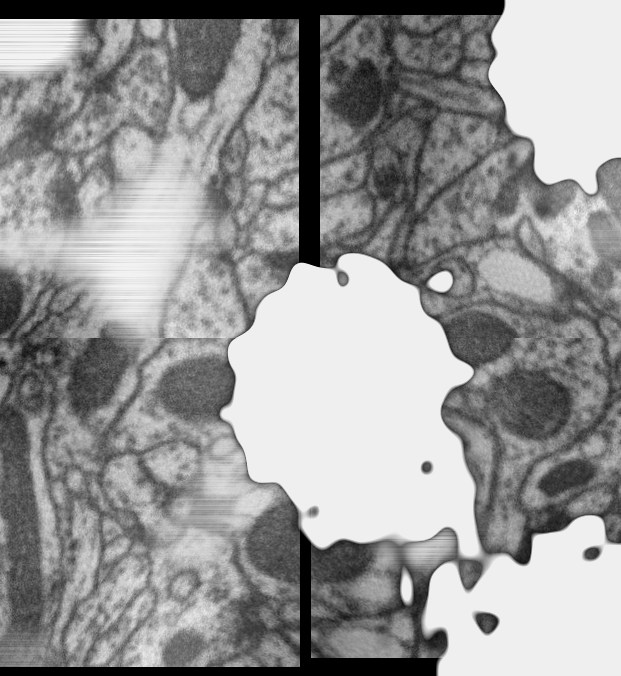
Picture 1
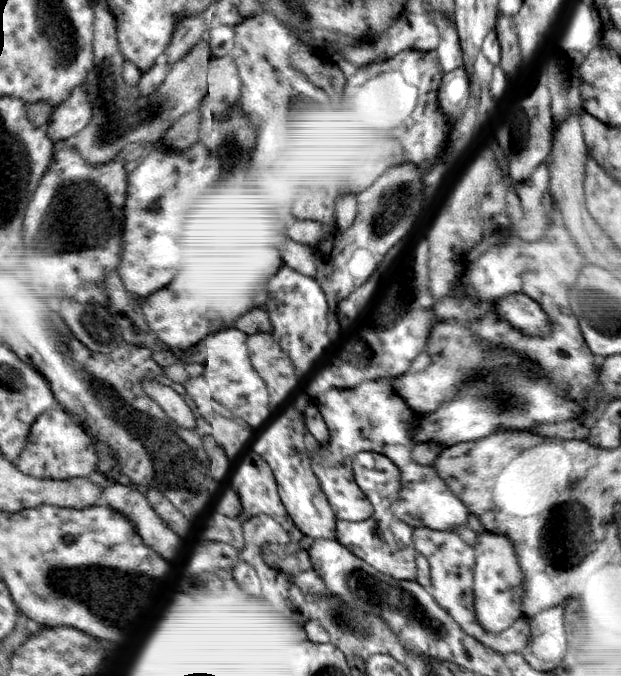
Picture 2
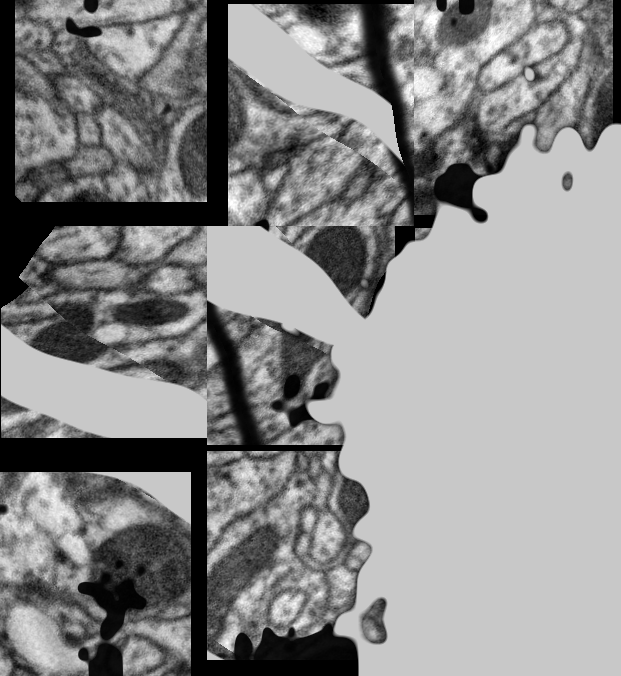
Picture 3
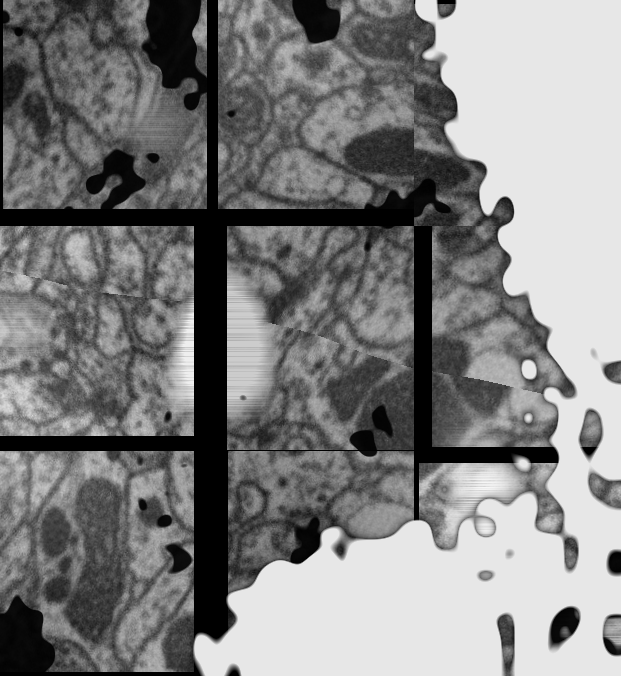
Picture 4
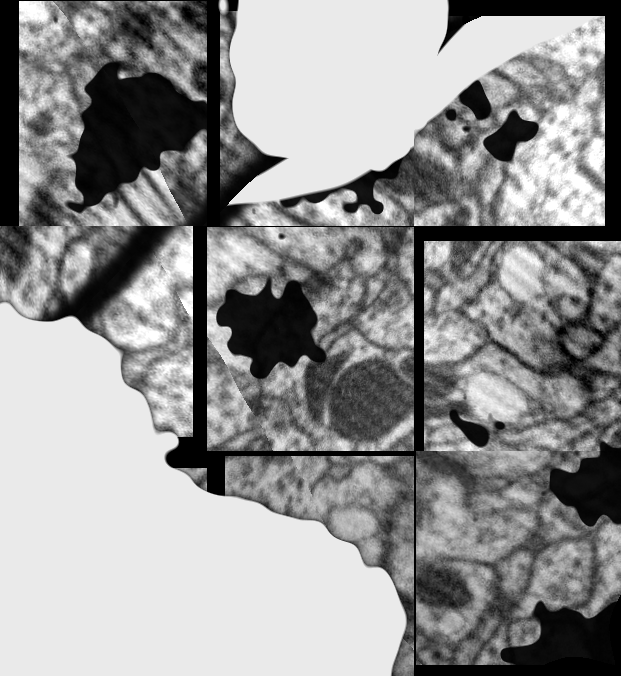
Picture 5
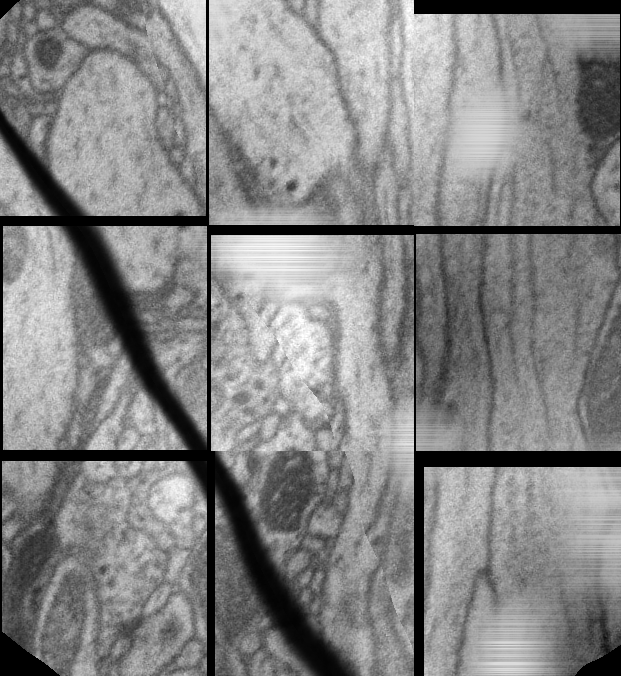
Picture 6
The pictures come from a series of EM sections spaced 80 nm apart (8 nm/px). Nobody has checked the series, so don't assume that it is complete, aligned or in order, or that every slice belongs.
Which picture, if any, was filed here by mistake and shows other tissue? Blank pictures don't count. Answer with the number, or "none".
6

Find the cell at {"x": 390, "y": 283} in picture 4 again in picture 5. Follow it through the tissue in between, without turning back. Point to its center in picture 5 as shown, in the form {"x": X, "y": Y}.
{"x": 391, "y": 319}

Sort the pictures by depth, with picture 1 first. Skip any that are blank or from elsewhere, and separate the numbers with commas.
1, 3, 2, 5, 4

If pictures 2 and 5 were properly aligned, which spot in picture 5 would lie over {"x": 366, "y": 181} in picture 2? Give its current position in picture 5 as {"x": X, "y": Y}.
{"x": 462, "y": 308}

